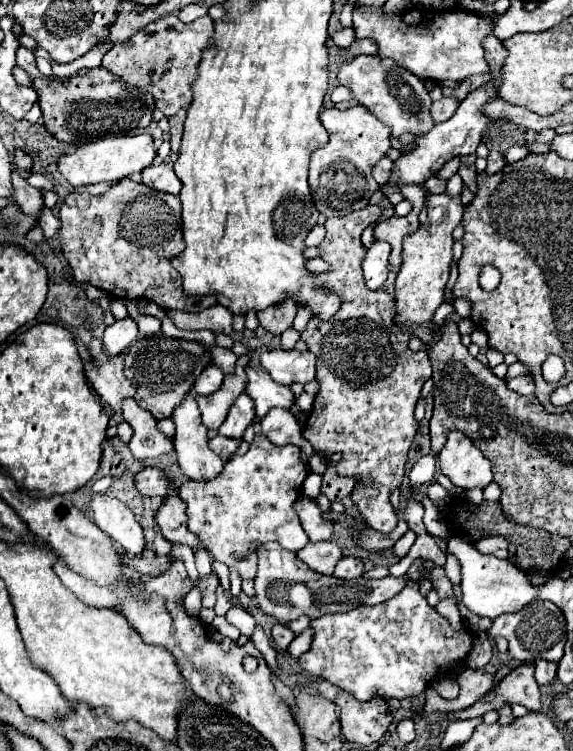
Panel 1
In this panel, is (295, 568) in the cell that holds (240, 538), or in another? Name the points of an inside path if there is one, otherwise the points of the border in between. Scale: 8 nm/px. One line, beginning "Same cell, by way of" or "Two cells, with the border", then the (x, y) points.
Two cells, with the border (257, 546), (261, 546), (263, 545), (263, 543), (268, 542), (277, 542), (280, 543), (285, 549), (288, 549), (290, 552), (297, 552)

